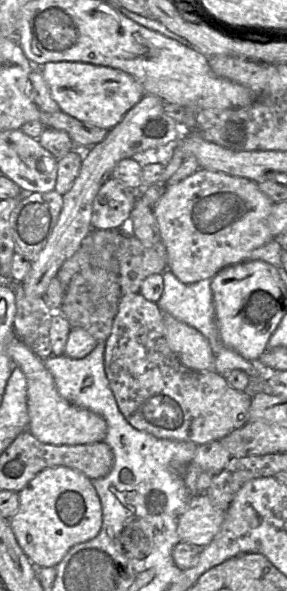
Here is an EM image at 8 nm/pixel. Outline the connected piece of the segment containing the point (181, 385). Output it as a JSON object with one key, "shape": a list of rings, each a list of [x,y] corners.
{"shape":[[[140,293],[127,294],[119,303],[118,312],[113,321],[111,334],[105,342],[104,369],[118,409],[125,420],[136,430],[149,433],[157,438],[203,445],[211,441],[219,441],[234,430],[242,428],[248,423],[248,412],[252,402],[252,396],[233,389],[223,375],[214,371],[193,371],[182,365],[167,342],[163,325],[163,313],[159,309],[157,303],[148,301]]]}

